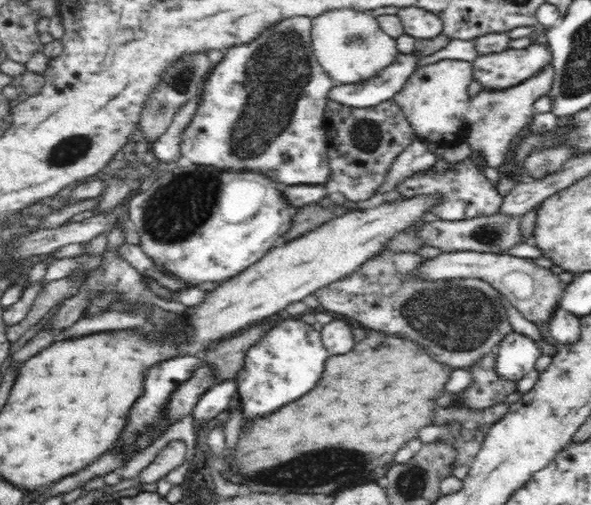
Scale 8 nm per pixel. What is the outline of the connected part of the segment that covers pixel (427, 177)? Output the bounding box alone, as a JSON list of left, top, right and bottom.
[394,154,503,221]

